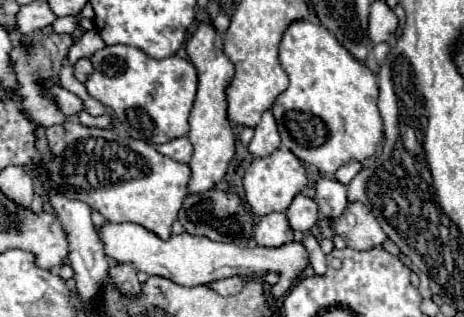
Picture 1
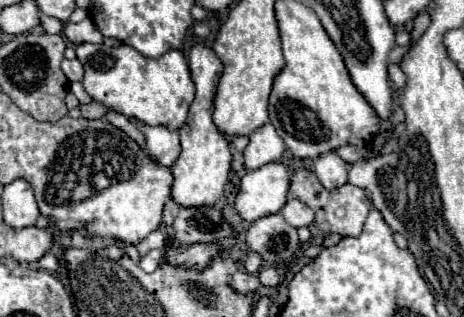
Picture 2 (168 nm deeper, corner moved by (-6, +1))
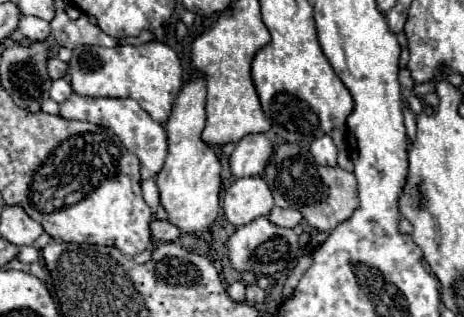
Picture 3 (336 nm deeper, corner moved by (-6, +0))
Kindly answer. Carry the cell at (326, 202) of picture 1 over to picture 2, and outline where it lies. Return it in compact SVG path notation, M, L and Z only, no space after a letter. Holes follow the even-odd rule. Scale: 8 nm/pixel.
M323 153L313 161L313 169L319 177L319 181L323 181L325 189L335 189L335 185L343 185L343 181L347 181L347 163L335 153Z

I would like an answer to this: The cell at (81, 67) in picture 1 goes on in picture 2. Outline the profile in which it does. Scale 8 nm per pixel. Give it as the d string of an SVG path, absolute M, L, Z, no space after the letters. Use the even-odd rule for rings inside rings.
M63 59L61 69L63 69L63 73L67 75L69 81L81 81L83 79L83 65L81 65L79 59L73 59L73 61Z

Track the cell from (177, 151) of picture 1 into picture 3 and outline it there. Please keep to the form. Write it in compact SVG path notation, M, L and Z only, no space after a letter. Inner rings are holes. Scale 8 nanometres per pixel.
M73 94L69 100L61 104L61 118L67 120L85 120L93 124L101 124L111 128L121 142L127 146L131 154L135 154L141 162L141 180L147 180L155 176L167 158L167 132L165 126L151 120L151 116L131 98L85 98L79 94Z

